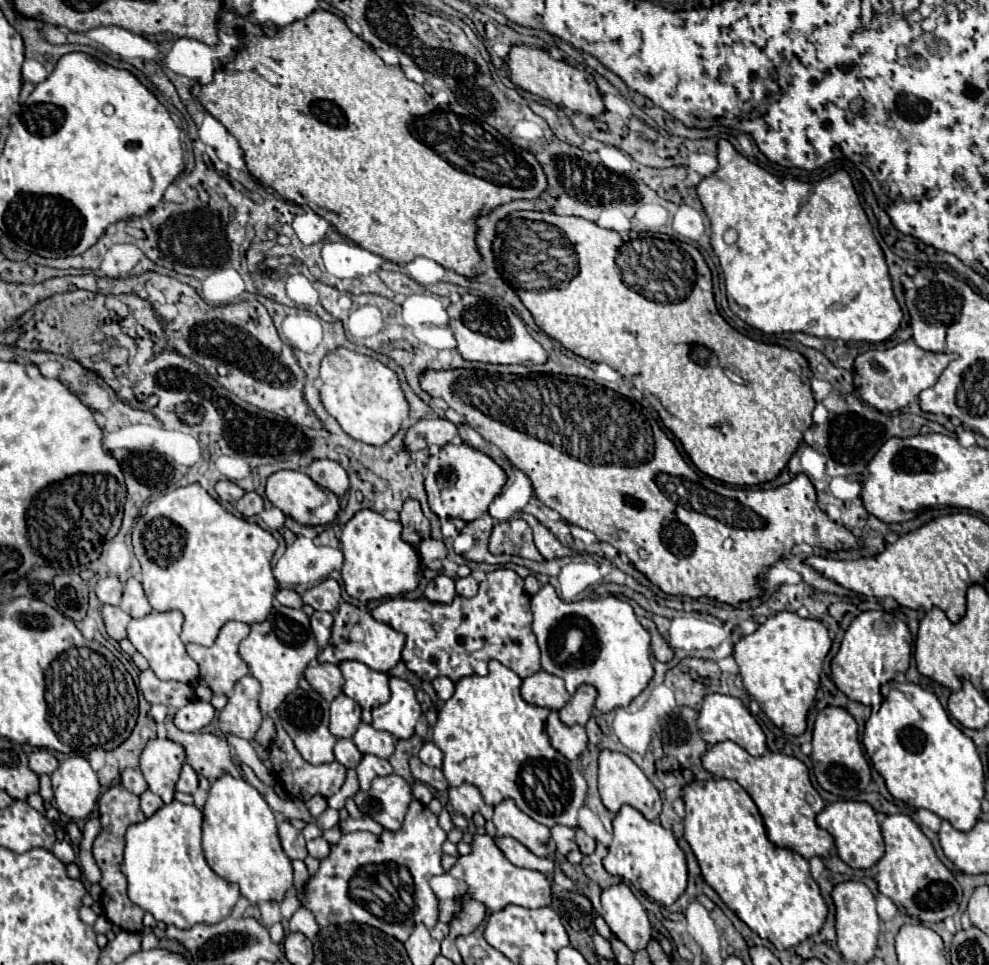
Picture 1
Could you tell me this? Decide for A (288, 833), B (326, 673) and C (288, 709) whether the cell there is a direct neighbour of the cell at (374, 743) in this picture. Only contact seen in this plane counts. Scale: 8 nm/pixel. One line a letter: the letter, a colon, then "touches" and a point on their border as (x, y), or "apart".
A: apart
B: apart
C: apart

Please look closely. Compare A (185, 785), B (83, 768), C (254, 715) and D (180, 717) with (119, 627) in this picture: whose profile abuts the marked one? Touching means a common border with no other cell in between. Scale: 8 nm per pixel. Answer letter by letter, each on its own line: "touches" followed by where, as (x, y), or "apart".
A: apart
B: apart
C: apart
D: apart

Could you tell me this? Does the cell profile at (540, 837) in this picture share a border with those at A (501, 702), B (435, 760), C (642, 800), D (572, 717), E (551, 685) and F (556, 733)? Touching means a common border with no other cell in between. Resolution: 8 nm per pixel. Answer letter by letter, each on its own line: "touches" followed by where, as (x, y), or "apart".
A: touches (523, 811)
B: apart
C: apart
D: apart
E: apart
F: apart

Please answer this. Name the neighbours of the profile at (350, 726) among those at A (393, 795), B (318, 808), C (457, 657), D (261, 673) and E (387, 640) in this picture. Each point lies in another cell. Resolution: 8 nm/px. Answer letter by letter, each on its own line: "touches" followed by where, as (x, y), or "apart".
A: apart
B: apart
C: apart
D: apart
E: apart

